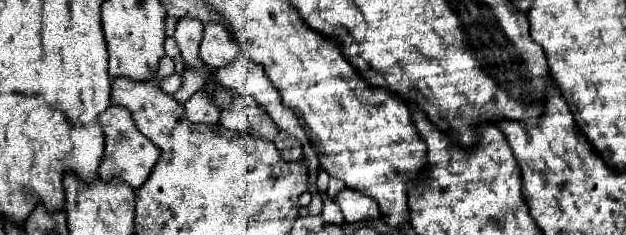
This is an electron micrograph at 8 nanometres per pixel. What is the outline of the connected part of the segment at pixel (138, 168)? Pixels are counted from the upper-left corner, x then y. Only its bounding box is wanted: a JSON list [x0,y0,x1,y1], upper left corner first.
[99,105,161,189]

